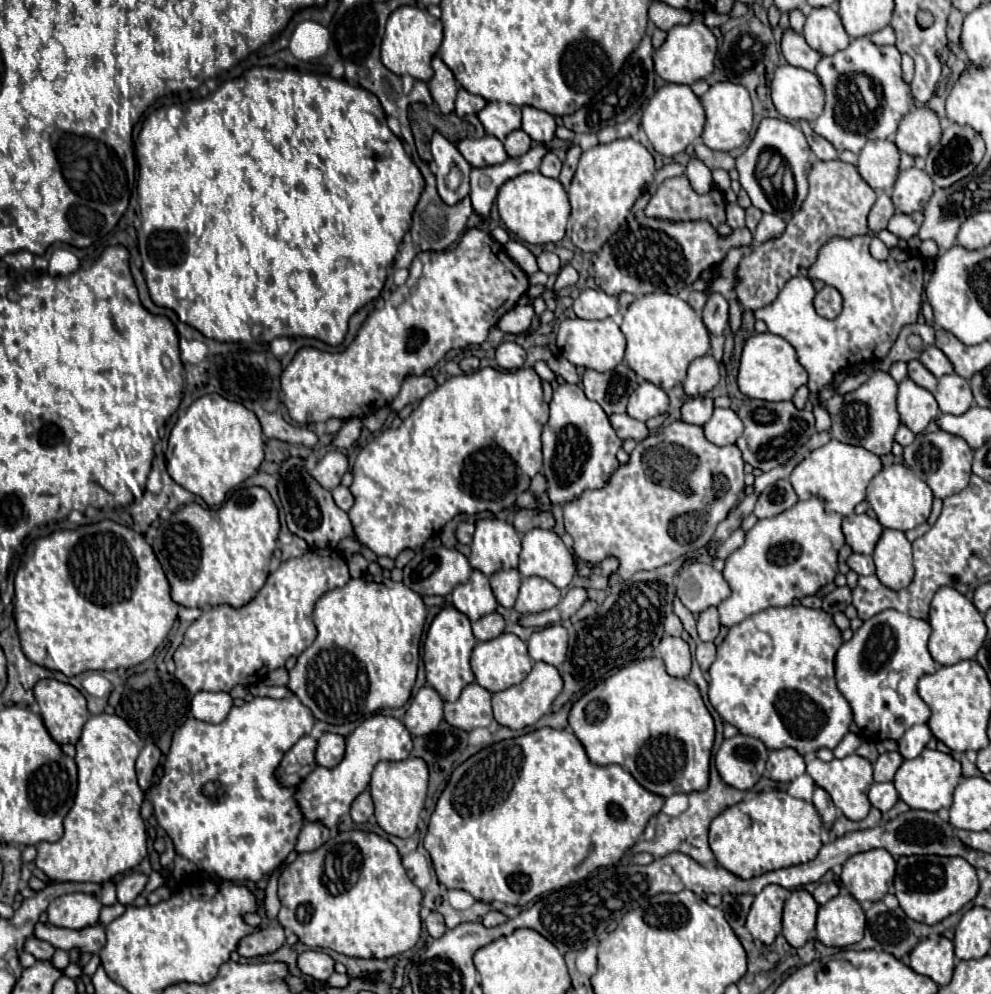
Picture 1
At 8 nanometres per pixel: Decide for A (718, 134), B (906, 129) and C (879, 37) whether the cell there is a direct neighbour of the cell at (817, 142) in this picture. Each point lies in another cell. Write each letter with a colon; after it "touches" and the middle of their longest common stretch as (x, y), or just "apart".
A: apart
B: apart
C: apart

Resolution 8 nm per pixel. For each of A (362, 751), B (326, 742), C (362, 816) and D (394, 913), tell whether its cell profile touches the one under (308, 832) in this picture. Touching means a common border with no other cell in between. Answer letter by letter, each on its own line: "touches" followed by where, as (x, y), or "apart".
A: touches (319, 823)
B: apart
C: apart
D: touches (318, 847)

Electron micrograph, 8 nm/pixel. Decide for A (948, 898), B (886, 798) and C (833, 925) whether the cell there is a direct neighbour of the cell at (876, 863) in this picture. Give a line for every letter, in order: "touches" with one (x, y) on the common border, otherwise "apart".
A: touches (894, 875)
B: apart
C: touches (852, 896)

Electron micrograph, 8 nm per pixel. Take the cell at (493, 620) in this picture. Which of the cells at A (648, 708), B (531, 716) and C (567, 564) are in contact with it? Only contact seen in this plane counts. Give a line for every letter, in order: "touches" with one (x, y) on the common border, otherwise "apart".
A: apart
B: apart
C: apart

